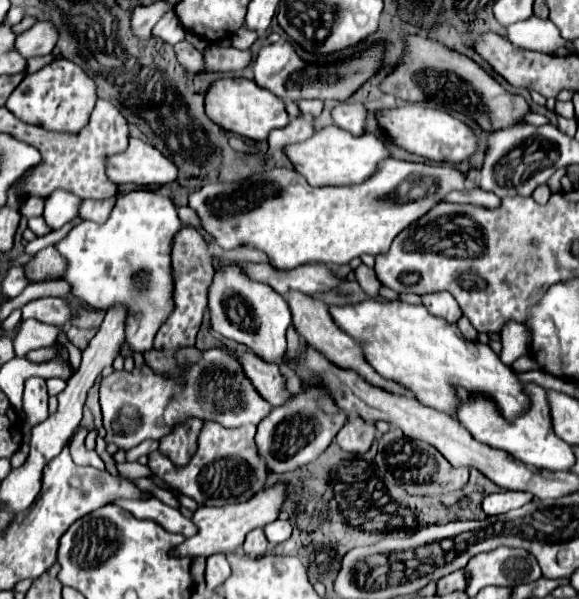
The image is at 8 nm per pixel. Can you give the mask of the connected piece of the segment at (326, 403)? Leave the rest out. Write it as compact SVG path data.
M304 385L306 393L296 395L290 403L272 409L272 413L262 419L256 433L258 455L266 461L268 473L288 473L296 471L316 457L330 445L336 433L346 423L346 413L334 405L334 401L318 387Z

